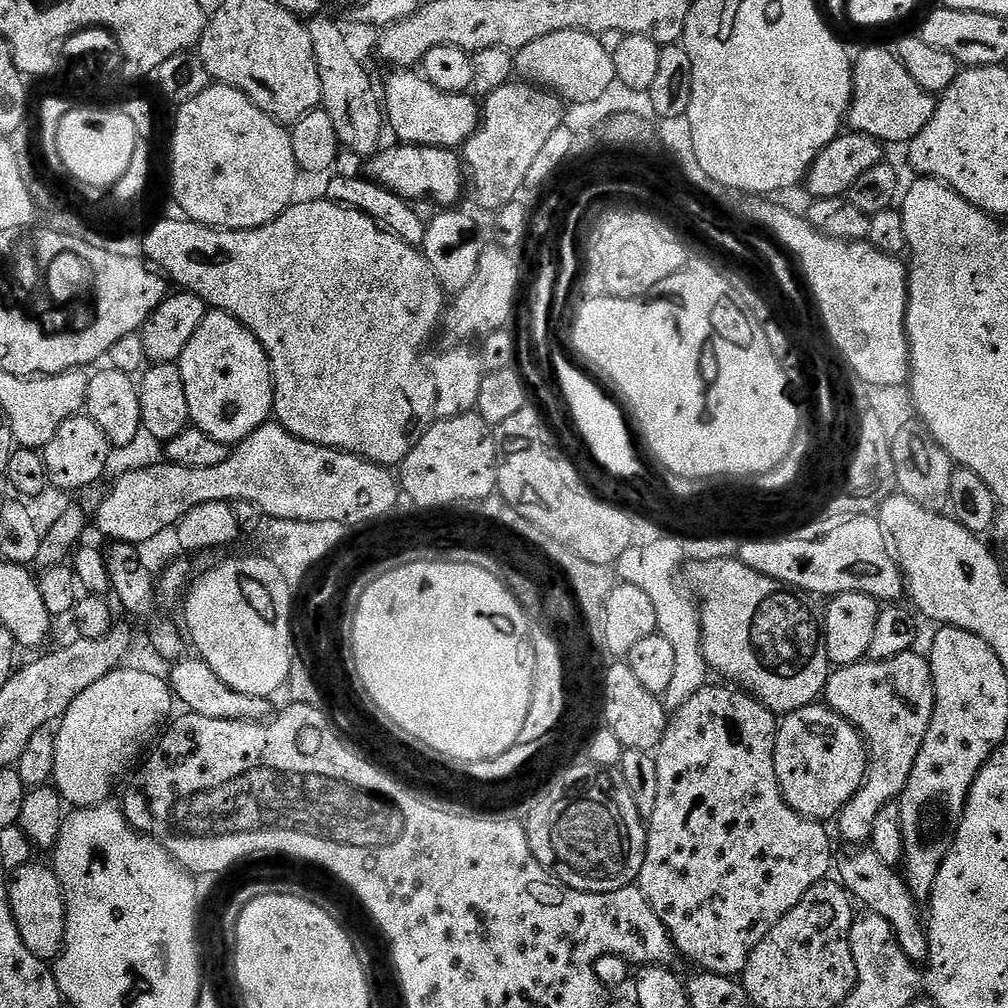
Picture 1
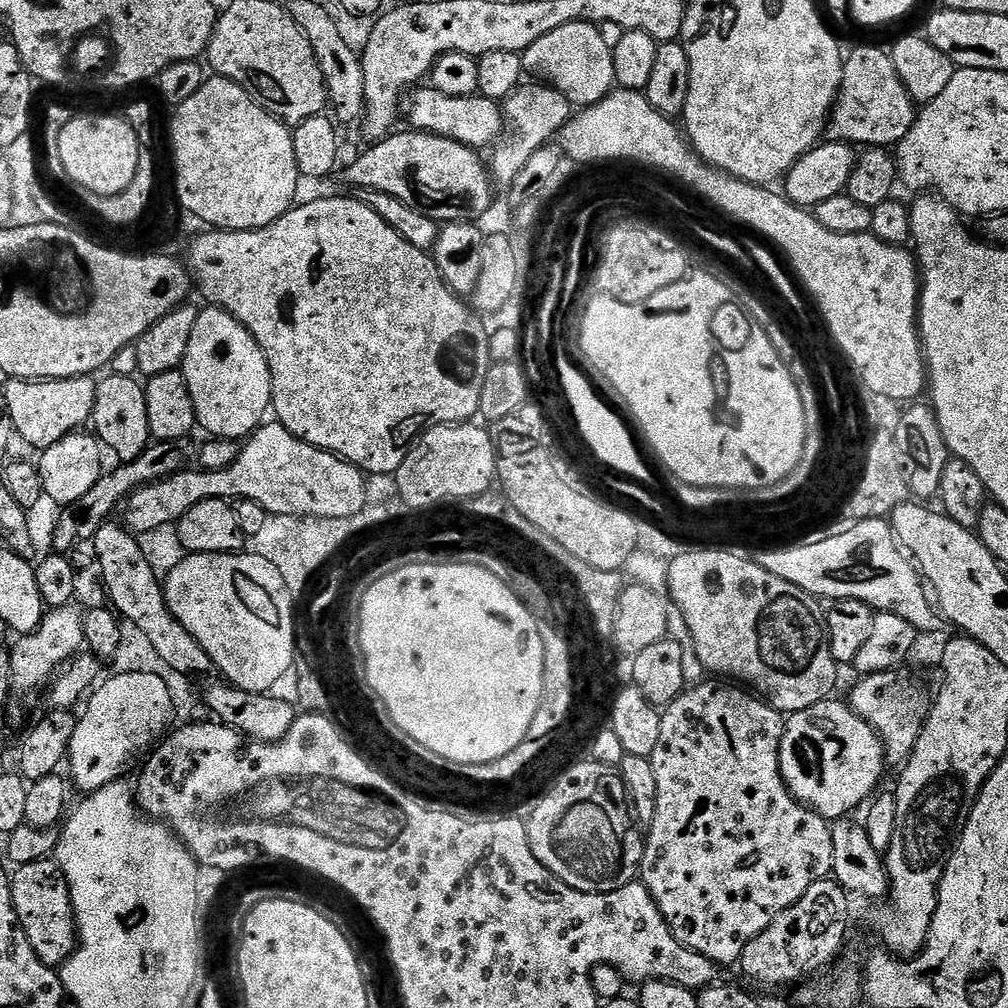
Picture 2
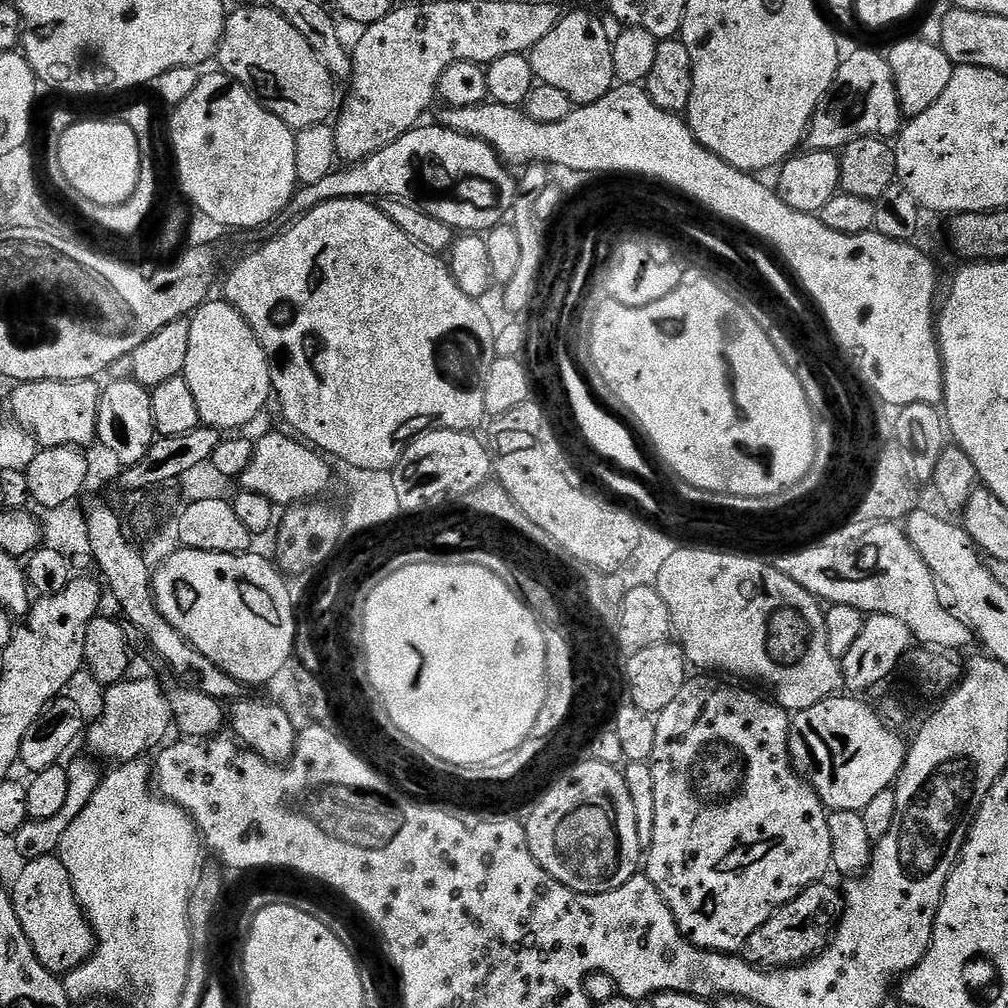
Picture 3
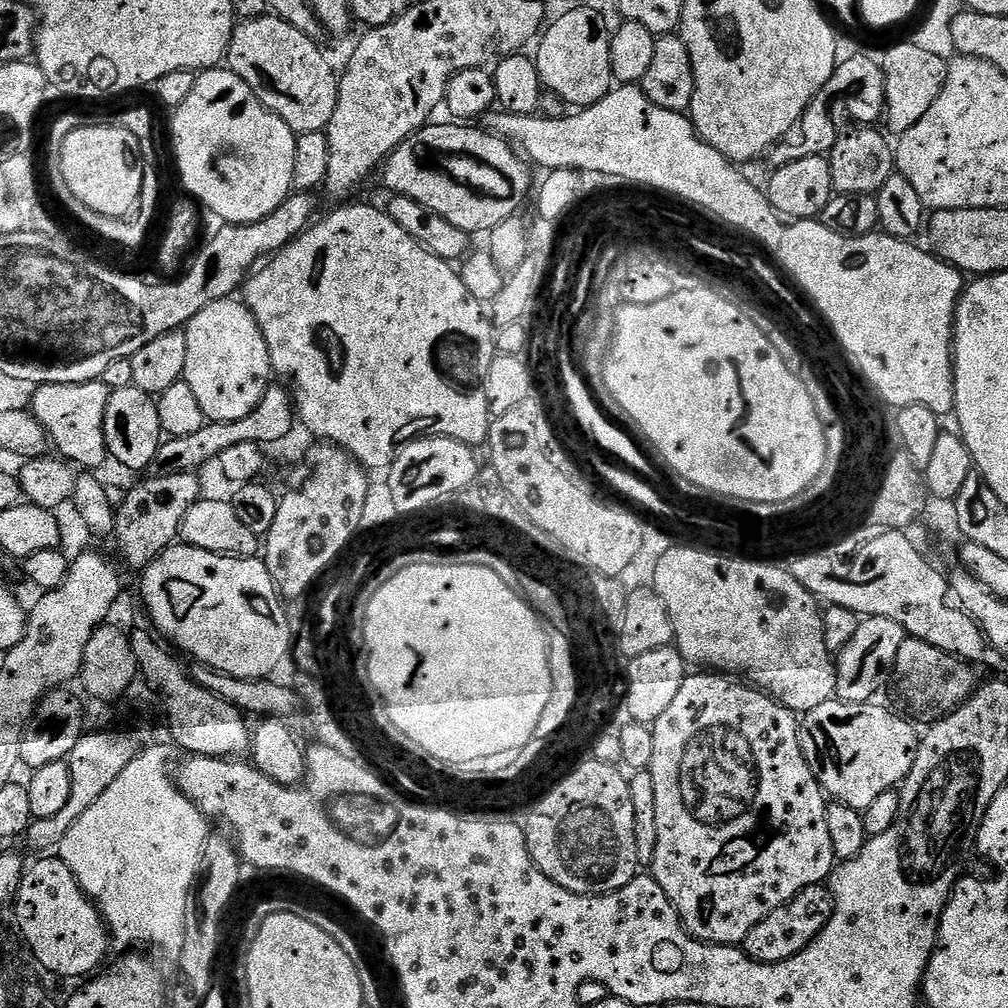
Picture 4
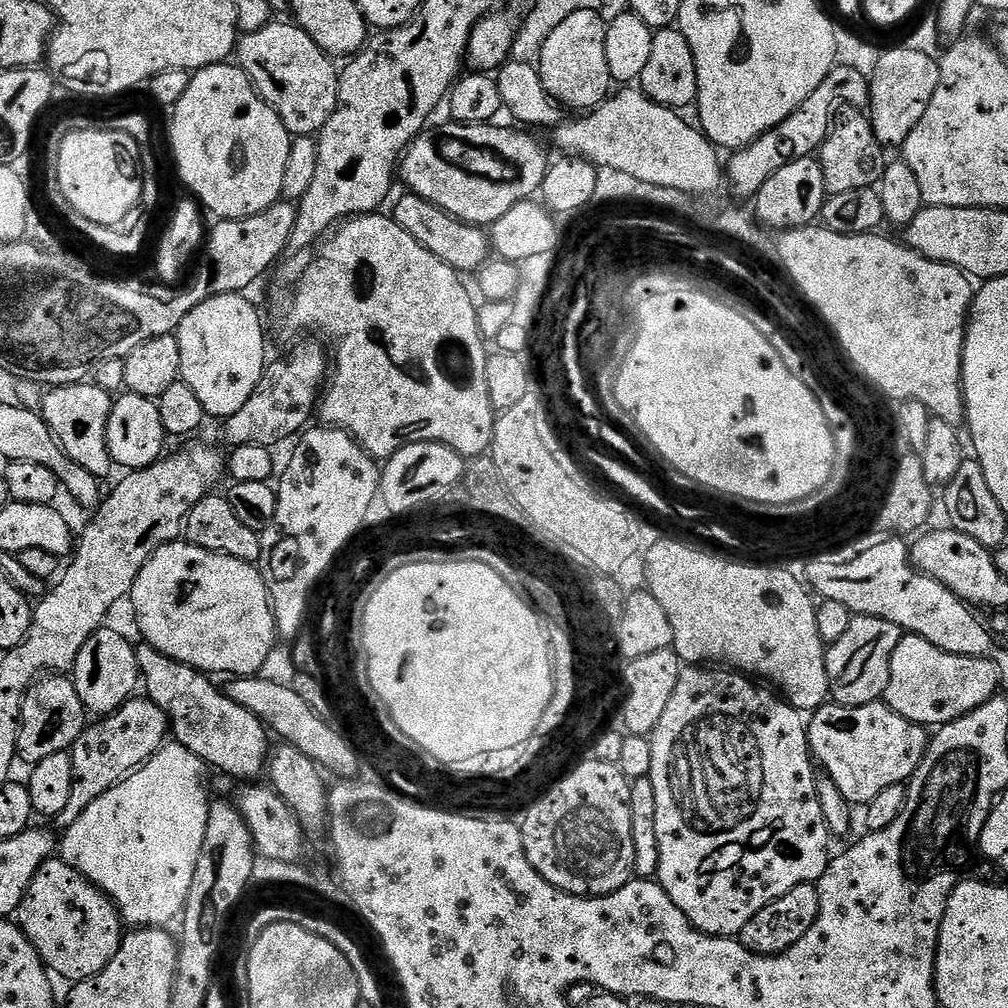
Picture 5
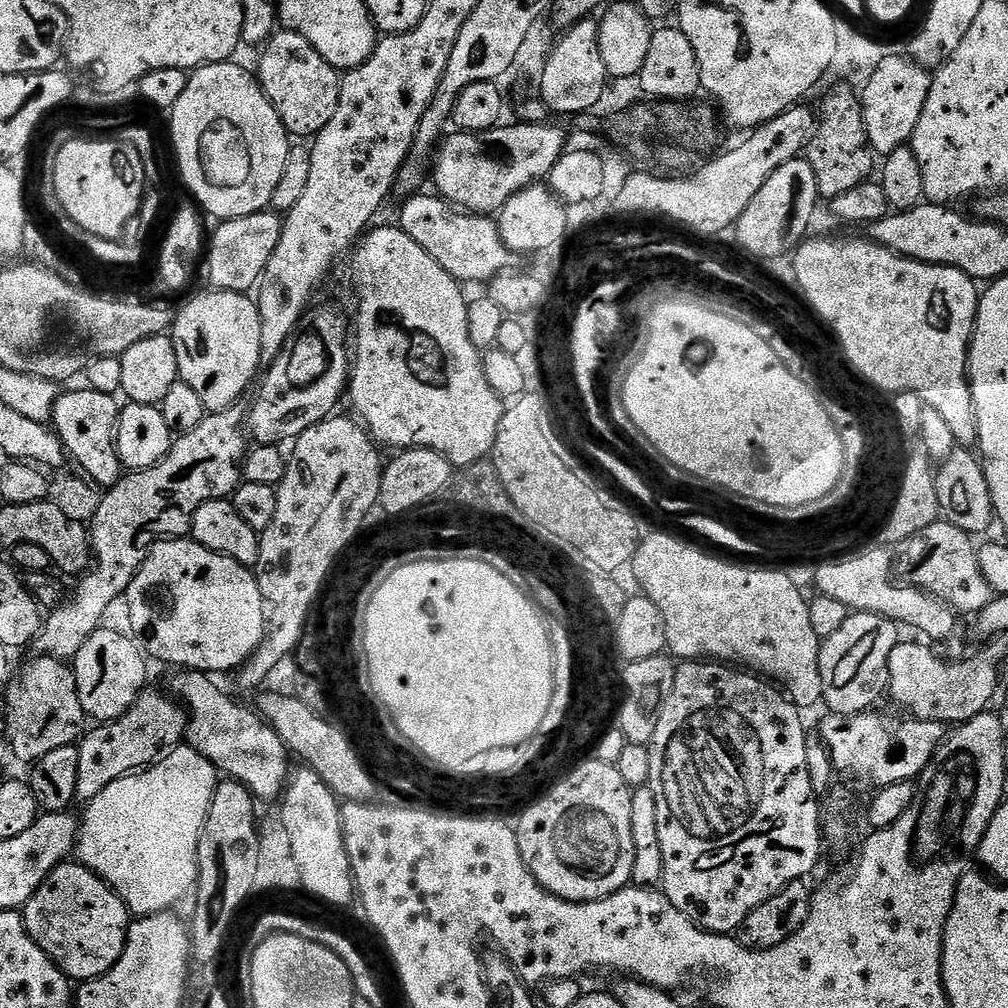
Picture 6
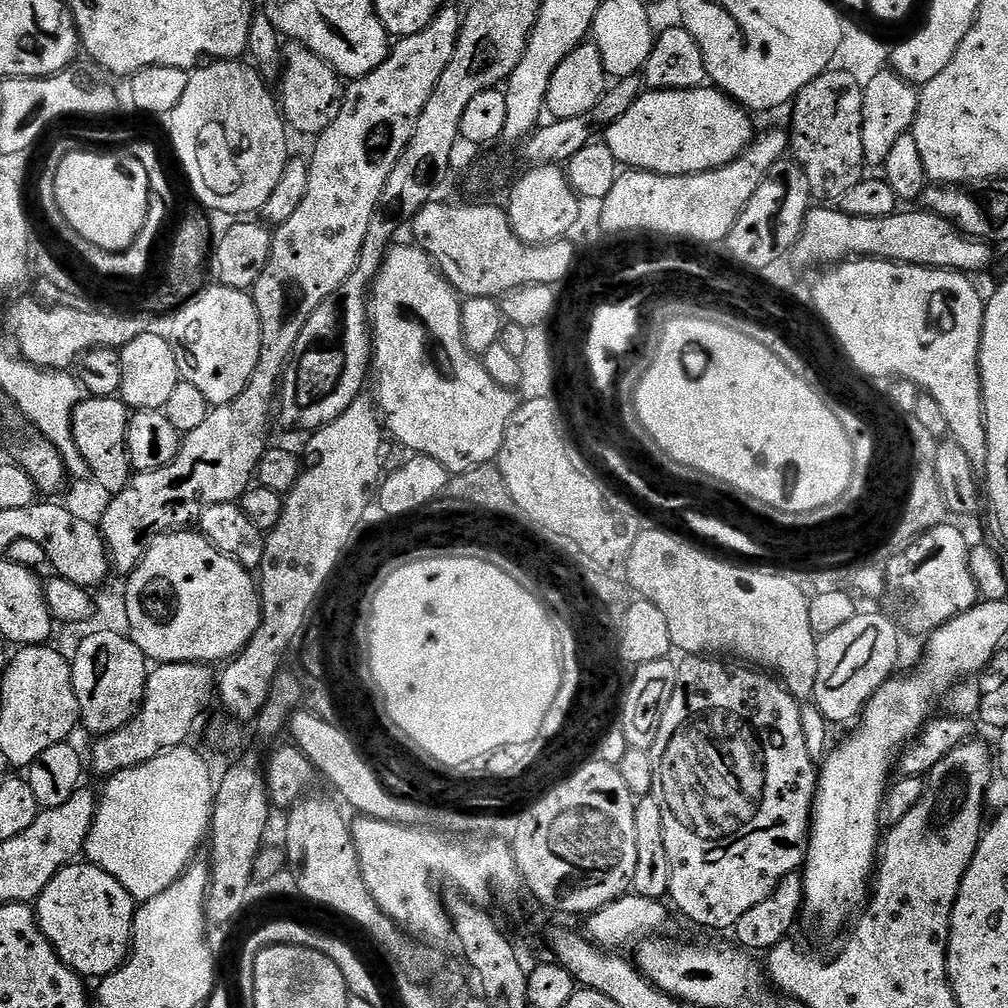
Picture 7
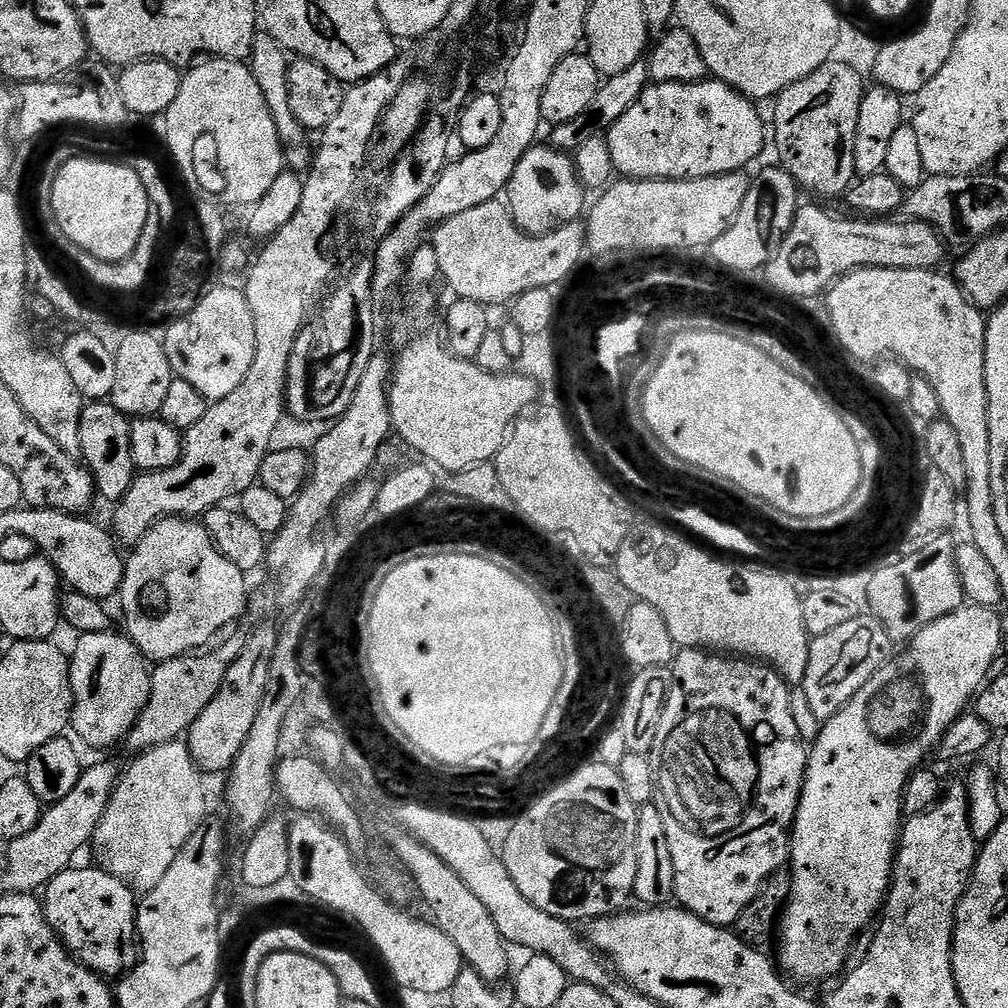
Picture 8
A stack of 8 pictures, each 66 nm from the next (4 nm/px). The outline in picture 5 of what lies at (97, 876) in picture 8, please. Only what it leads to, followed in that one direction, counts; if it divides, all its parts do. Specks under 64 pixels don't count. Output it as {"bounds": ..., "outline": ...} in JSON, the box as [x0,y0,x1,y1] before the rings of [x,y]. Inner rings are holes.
{"bounds":[18,858,120,982],"outline":[[[59,858],[45,862],[30,882],[18,909],[18,923],[49,973],[67,982],[96,977],[120,949],[119,908],[103,890]]]}

